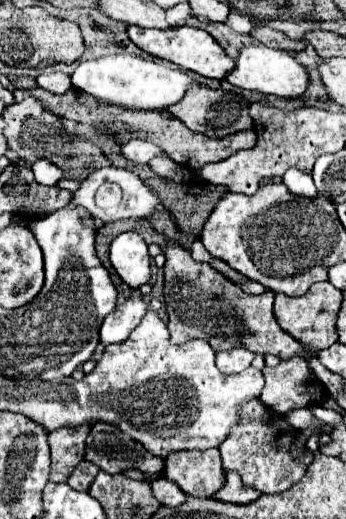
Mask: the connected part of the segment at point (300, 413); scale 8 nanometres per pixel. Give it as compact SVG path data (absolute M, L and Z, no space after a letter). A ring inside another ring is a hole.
M306 408L288 412L288 414L286 414L286 420L288 420L288 424L296 426L298 430L300 430L300 428L306 428L306 426L314 426L314 422L316 422L314 414L312 414L310 410L306 410Z

